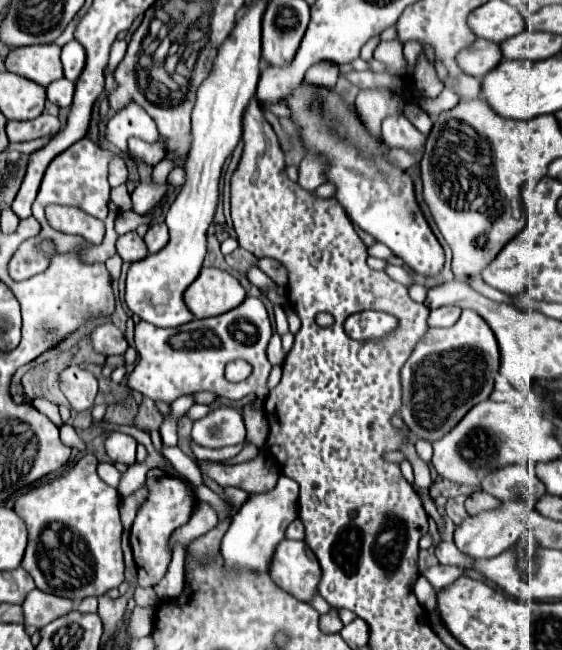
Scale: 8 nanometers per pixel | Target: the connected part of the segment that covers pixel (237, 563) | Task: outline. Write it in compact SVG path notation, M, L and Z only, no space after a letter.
M280 476L278 484L264 494L250 494L240 510L232 516L232 524L222 538L222 556L228 568L252 568L256 572L268 572L272 554L292 520L298 518L298 484Z

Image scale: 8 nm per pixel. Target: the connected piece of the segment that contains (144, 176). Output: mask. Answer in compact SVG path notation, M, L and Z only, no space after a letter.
M136 160L136 166L138 166L138 174L140 174L140 184L132 192L134 212L148 214L154 206L158 206L158 202L166 194L168 182L166 184L156 184L152 180L152 166L150 164L144 164L142 160Z

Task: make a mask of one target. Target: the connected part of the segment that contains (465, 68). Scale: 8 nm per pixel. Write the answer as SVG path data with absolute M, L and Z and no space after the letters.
M474 40L472 46L460 50L460 54L456 56L456 64L460 66L460 70L474 78L482 78L500 60L500 46L488 40Z

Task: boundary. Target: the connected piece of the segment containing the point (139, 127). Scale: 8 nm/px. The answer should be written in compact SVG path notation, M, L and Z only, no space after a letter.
M128 102L122 110L118 110L108 120L108 126L106 126L108 142L112 142L122 152L128 152L128 138L130 136L138 136L146 142L150 142L150 140L154 142L158 138L158 130L156 130L154 120L136 102Z

